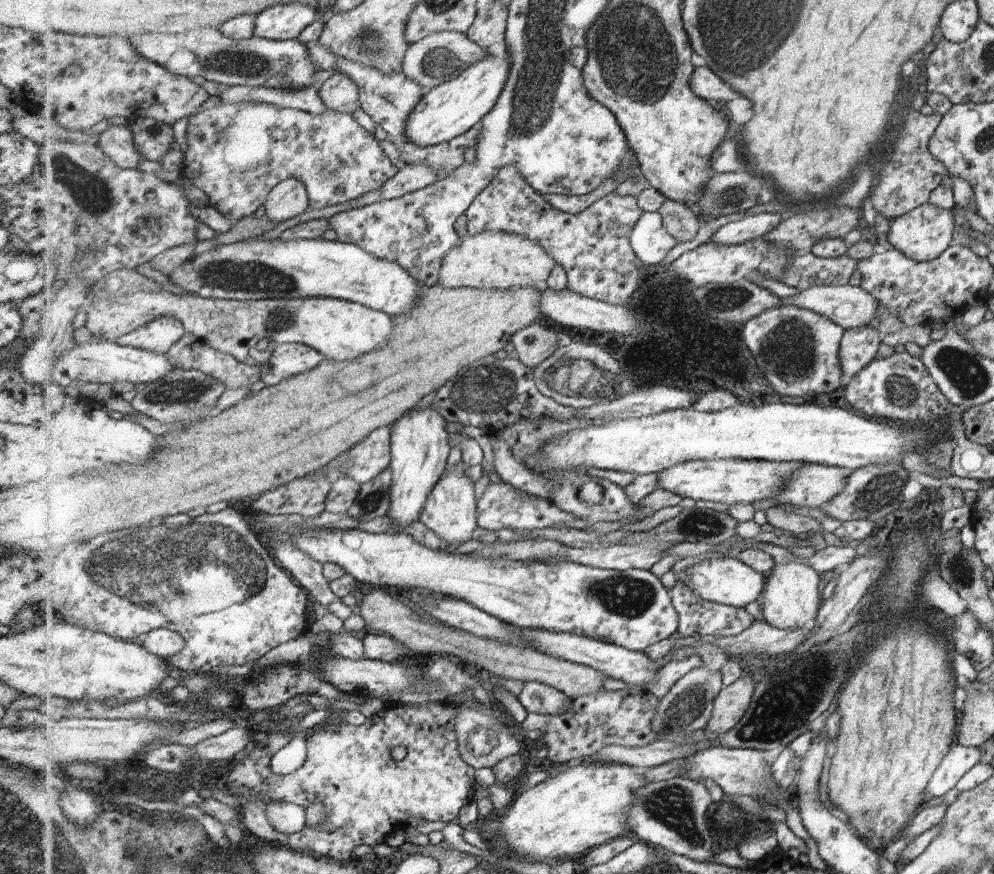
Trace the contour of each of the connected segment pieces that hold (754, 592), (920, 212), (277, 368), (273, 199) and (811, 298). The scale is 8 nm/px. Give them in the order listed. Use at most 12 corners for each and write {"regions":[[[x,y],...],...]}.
{"regions":[[[736,557],[701,560],[678,578],[705,600],[760,602],[766,575]],[[925,202],[890,220],[886,239],[925,262],[951,245],[950,209]],[[280,343],[261,368],[264,386],[305,374],[326,357],[301,343]],[[295,177],[274,187],[264,206],[273,222],[311,209],[306,185]],[[851,284],[814,286],[782,298],[845,329],[870,325],[879,300]]]}

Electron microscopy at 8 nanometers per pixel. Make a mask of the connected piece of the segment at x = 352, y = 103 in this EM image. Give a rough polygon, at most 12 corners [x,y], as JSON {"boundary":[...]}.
{"boundary":[[331,75],[320,95],[328,108],[354,115],[362,108],[359,85]]}

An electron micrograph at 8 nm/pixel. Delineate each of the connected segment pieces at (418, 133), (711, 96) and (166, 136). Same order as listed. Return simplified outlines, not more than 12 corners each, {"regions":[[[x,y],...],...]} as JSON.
{"regions":[[[506,49],[431,89],[407,120],[421,148],[490,114],[513,68]],[[697,67],[691,88],[722,106],[741,94],[711,67]],[[150,115],[129,127],[145,159],[161,160],[175,144],[171,126]]]}

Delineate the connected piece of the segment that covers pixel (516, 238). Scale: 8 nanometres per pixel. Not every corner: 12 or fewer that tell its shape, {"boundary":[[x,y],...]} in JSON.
{"boundary":[[511,232],[466,234],[447,288],[544,287],[556,260]]}

